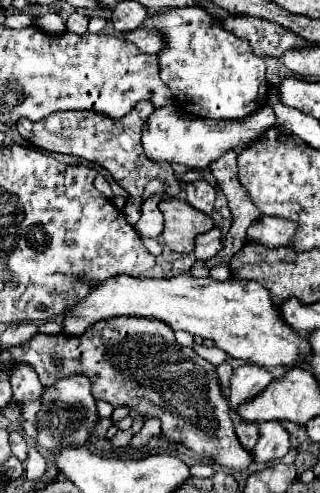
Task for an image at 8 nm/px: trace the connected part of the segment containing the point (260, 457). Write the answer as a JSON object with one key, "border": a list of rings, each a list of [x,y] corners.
{"border":[[[265,421],[259,425],[259,443],[251,451],[255,463],[269,463],[273,459],[281,459],[289,451],[289,435],[281,421]]]}

